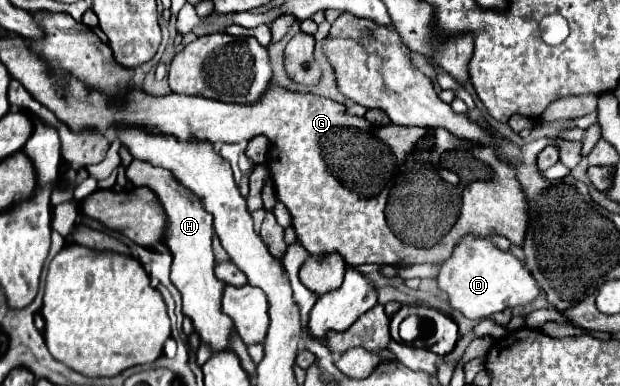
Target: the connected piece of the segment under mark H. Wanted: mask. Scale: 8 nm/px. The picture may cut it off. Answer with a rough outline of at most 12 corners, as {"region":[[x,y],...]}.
{"region":[[168,169],[126,179],[162,203],[170,279],[202,345],[228,351],[234,323],[214,275],[212,217]]}

